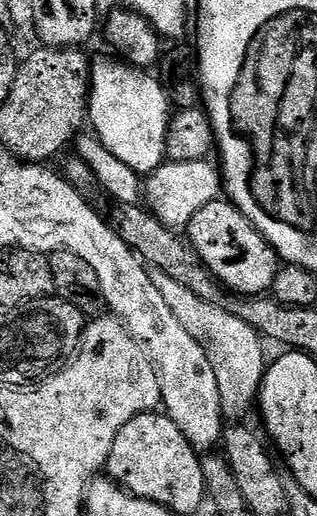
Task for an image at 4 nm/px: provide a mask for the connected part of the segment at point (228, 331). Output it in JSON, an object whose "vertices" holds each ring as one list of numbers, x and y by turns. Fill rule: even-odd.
{"vertices":[[153,270,151,272,154,289,170,307,170,313,178,317,181,325,186,325,186,333,194,337,210,357,210,365,214,365,214,377,218,377,218,397,220,398,220,412,225,420,244,421,248,409,257,402,260,394,260,384,264,381,266,358,262,336,254,328,230,314,219,302,208,302,199,299,186,285,178,285,174,277,166,273]]}

